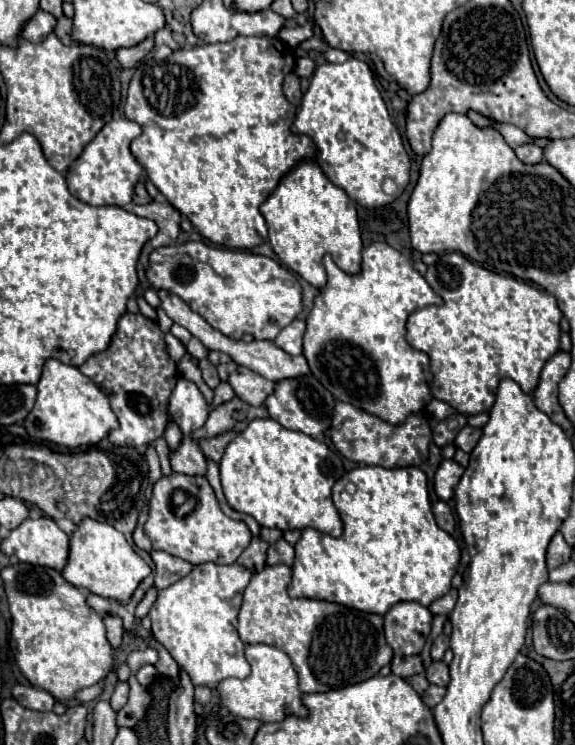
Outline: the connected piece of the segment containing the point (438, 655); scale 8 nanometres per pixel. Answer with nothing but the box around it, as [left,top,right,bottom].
[431,634,449,661]

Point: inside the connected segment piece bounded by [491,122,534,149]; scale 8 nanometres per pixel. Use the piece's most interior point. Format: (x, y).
(514, 136)

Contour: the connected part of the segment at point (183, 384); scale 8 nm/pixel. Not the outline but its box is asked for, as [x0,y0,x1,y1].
[169,378,209,436]

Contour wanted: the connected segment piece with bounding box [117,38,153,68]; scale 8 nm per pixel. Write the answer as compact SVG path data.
M147 38L143 42L139 42L137 46L131 48L119 48L117 50L117 62L121 68L133 68L139 60L143 60L143 56L153 48L153 38Z

